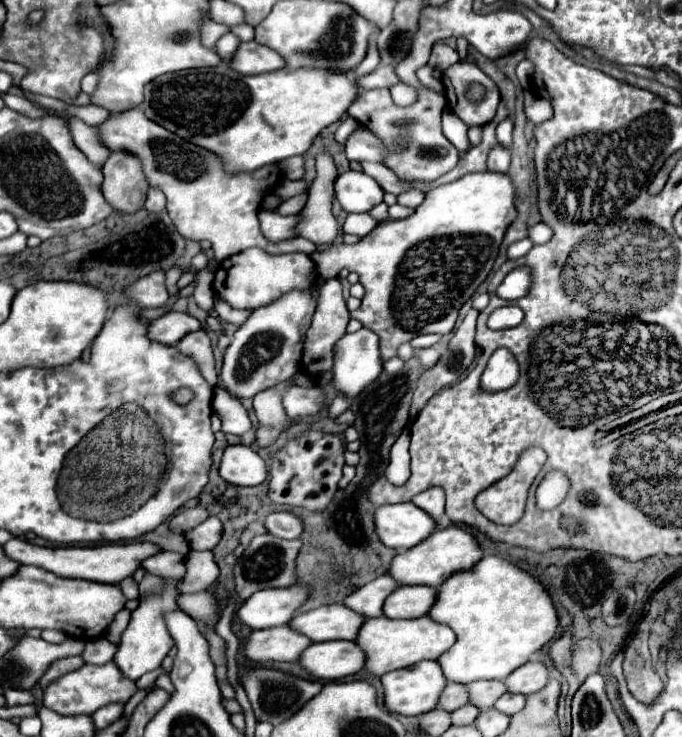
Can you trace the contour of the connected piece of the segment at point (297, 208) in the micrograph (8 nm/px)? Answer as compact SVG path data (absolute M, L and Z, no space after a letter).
M302 193L288 200L283 201L277 211L283 216L298 214L304 207L307 201L307 193Z

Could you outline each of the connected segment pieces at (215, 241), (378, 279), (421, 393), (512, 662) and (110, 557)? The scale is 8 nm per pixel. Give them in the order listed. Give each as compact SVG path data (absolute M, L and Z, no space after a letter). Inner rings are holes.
M140 107L110 113L110 117L98 125L98 131L104 147L110 151L126 151L140 159L148 185L162 189L166 195L166 209L178 233L192 241L208 239L218 261L224 261L250 247L259 247L270 254L300 251L310 255L316 249L312 241L302 237L272 243L260 231L256 215L260 201L275 190L282 178L276 165L266 165L252 173L228 175L222 171L220 161L214 159L212 153L206 153L206 149L198 149L196 145L190 145L178 135L156 125L142 113Z
M490 171L470 173L458 181L434 187L430 193L426 193L424 203L416 209L412 217L378 223L376 229L358 243L330 245L322 251L314 251L310 257L316 263L318 275L324 279L336 277L342 269L356 271L360 275L360 283L366 293L362 297L362 305L356 311L352 311L350 317L358 319L362 327L374 331L380 337L380 353L382 359L388 361L396 357L398 347L402 343L408 343L418 335L424 333L444 335L454 329L460 307L472 297L476 287L490 273L504 231L514 219L516 219L516 209L514 209L512 181L502 173L490 173ZM416 245L422 245L420 255L410 255L410 251L418 249Z
M470 309L464 317L462 325L454 331L456 335L448 343L448 351L440 357L440 361L422 373L418 381L418 389L414 393L414 401L411 403L410 416L415 417L422 411L422 407L428 403L428 399L438 393L444 385L450 385L458 381L460 373L468 369L468 365L474 361L476 345L474 345L474 333L476 333L476 317L478 311Z
M482 557L472 569L454 573L436 591L436 601L428 613L436 623L448 625L456 633L456 643L438 657L438 665L446 681L468 685L480 679L506 679L514 669L524 665L536 651L540 651L556 633L558 617L552 601L542 585L528 573L522 573L516 565L500 557Z
M12 537L4 543L4 553L8 559L20 565L34 565L46 569L62 579L86 579L98 583L118 583L124 577L132 575L142 557L158 553L158 547L152 543L126 543L126 545L98 545L98 547L38 547L22 537Z

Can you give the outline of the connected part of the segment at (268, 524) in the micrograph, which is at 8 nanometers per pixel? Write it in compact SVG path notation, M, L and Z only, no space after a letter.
M290 511L270 513L264 519L264 527L270 535L280 537L280 539L298 539L302 533L302 521Z

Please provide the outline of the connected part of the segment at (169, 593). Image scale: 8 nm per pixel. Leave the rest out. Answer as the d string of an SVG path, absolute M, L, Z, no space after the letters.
M162 577L164 587L158 595L154 593L146 593L140 597L140 605L132 611L130 623L126 627L126 631L122 633L122 641L118 645L118 653L114 655L114 663L120 667L120 671L130 677L132 681L140 679L144 673L154 671L160 667L162 659L168 655L168 651L174 647L174 639L170 637L168 629L166 629L166 619L164 615L170 611L178 609L178 597L182 595L182 591L178 589L178 585L182 583L182 579L172 579L172 577Z

